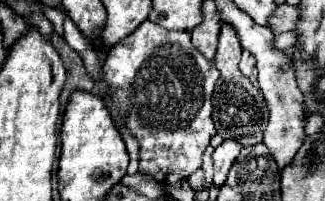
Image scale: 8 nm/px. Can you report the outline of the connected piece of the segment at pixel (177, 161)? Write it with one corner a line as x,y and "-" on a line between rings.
147,19
129,37
119,41
119,45
113,45
109,49
103,71
105,83
111,87
111,99
105,97
107,109
113,117
115,113
119,113
121,119
117,123
123,121
139,141
139,171
151,175
161,185
177,183
197,171
211,137
217,133
211,119
211,95
219,79
219,71
213,61
207,61
193,47
191,35
187,31
169,31

